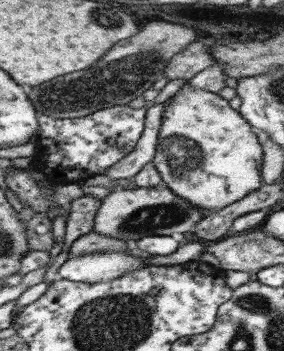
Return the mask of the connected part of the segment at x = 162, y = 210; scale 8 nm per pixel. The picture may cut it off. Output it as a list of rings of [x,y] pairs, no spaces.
[[[163,184],[151,186],[151,188],[132,186],[111,191],[101,199],[101,205],[97,207],[97,212],[93,217],[91,231],[101,236],[115,238],[115,240],[123,240],[130,246],[134,246],[139,238],[155,234],[181,237],[183,232],[193,230],[205,214],[203,210],[197,210],[195,206],[191,206],[187,200],[175,196]]]

